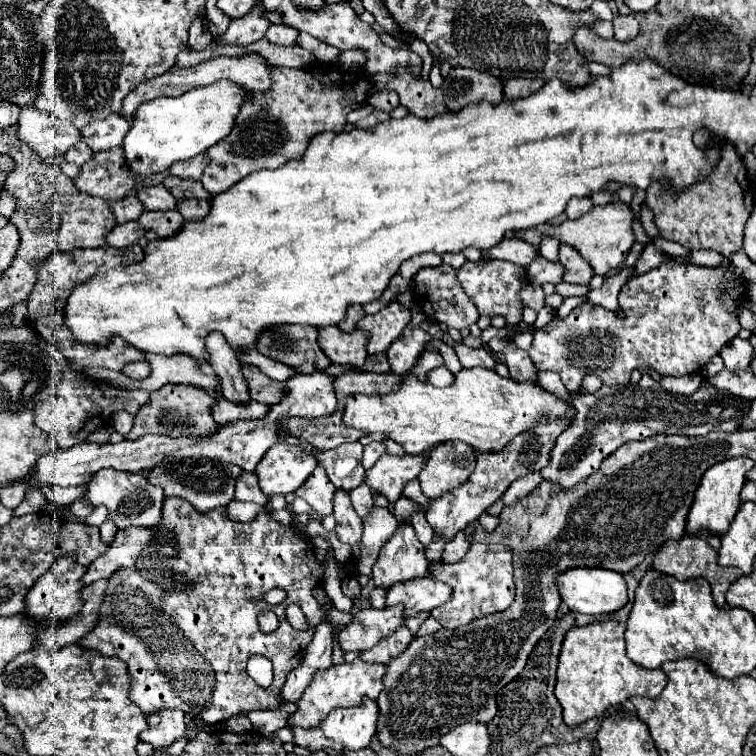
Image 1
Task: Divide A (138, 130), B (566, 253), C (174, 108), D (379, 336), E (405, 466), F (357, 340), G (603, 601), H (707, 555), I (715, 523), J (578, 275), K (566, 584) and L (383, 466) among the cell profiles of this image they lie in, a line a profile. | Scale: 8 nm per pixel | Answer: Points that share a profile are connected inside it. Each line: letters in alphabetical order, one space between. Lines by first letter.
A C
B J
D
E L
F
G K
H
I

